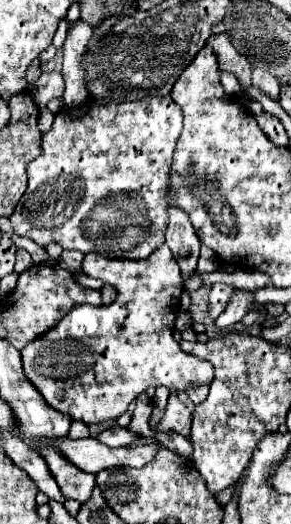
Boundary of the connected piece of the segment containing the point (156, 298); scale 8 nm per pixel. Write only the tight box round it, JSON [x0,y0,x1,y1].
[21,245,213,427]

